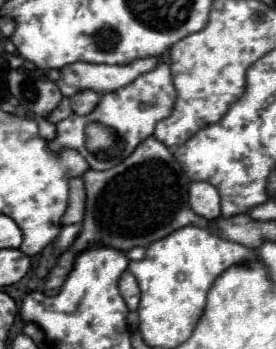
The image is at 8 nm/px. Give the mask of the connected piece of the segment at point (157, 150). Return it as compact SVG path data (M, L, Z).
M147 137L127 159L123 159L117 167L107 171L85 171L83 183L87 191L87 209L83 219L83 231L75 245L63 253L57 265L51 269L47 283L43 287L45 295L57 295L63 287L65 277L73 269L73 259L77 253L87 249L93 243L103 243L121 251L129 251L131 247L149 247L155 239L163 239L171 231L177 231L185 225L207 227L209 221L195 215L187 201L187 185L189 179L181 171L181 165L173 157L173 153L155 137Z

